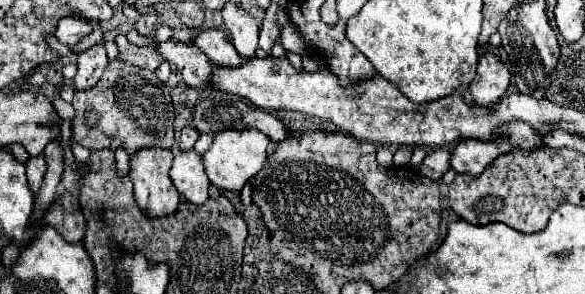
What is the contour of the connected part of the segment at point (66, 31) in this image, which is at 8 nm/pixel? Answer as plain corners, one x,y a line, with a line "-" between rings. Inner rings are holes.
62,18
56,28
56,38
68,46
76,46
84,36
92,32
92,24
78,18

